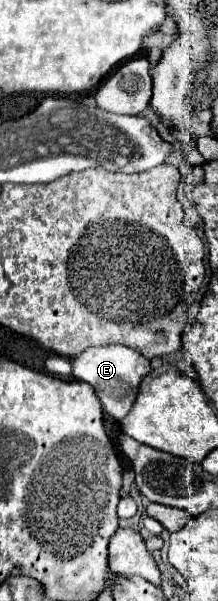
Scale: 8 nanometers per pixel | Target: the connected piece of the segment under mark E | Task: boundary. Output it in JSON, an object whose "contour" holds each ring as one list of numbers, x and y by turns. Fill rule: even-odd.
{"contour":[[108,344,108,346,90,346,86,348,82,354,76,354,70,358,72,364,72,376,76,380,82,380,86,384,90,384,96,392,96,396,100,398,104,410,116,418,122,420,138,394,138,386,142,382,142,378,150,372,150,360,144,358,138,350,120,346,120,344]]}

